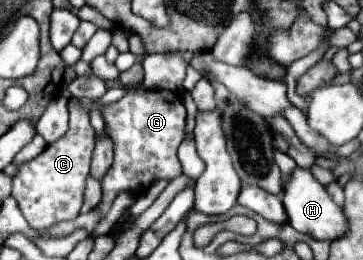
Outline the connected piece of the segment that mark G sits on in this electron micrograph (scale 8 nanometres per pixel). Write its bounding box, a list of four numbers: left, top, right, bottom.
[101,91,185,215]

